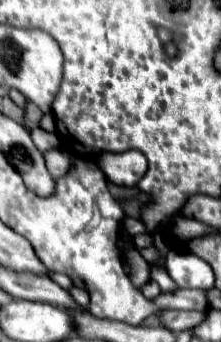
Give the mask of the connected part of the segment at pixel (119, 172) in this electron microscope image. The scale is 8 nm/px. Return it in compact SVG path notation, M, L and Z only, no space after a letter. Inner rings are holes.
M125 151L121 155L105 153L97 157L97 165L107 179L119 187L135 187L147 171L147 159L141 151Z

